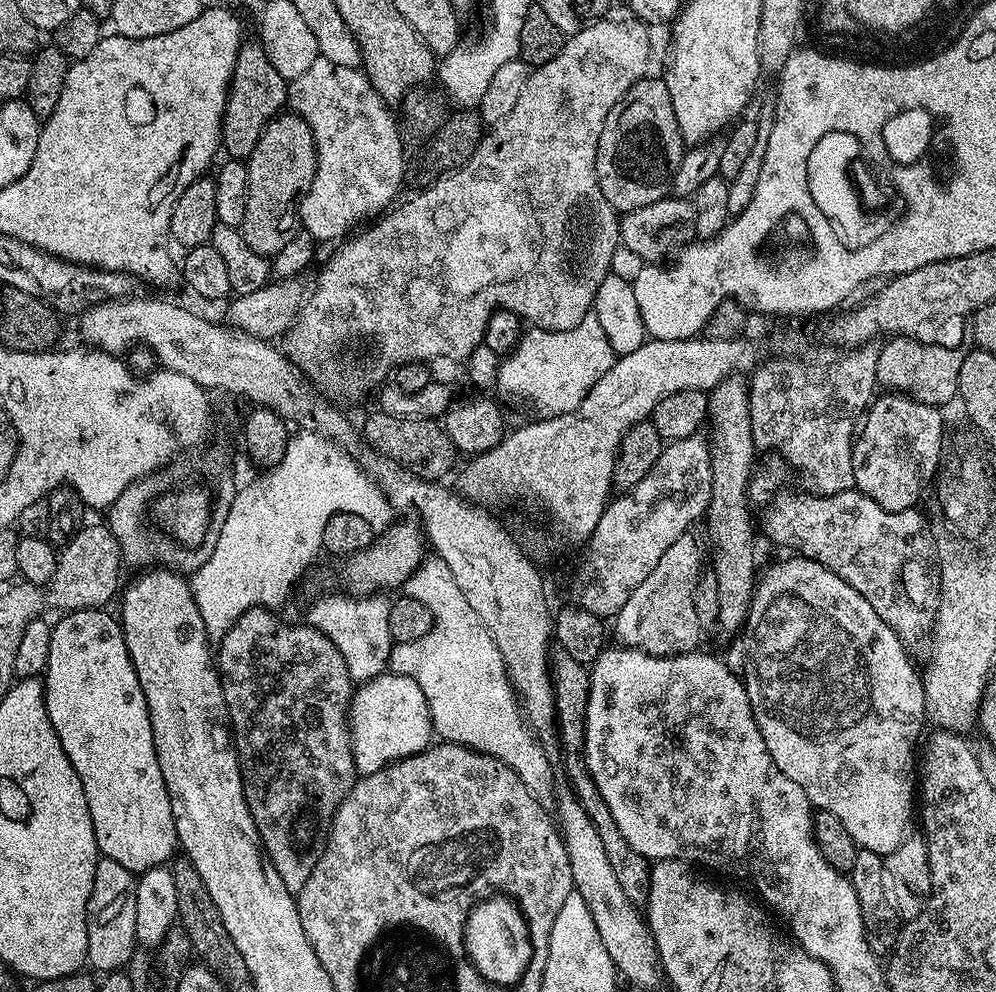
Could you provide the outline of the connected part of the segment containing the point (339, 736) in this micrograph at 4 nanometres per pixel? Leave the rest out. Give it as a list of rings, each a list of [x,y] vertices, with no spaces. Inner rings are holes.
[[[254,608],[245,614],[225,634],[224,639],[219,641],[218,671],[220,685],[224,691],[224,701],[228,703],[228,723],[236,745],[236,757],[240,759],[240,773],[242,774],[246,806],[250,806],[250,814],[258,826],[260,841],[264,843],[264,850],[272,859],[272,865],[278,870],[282,882],[286,882],[286,890],[298,894],[302,890],[302,886],[306,886],[310,874],[314,874],[314,866],[318,866],[318,858],[322,858],[322,850],[328,841],[328,831],[332,828],[332,819],[338,806],[344,801],[346,794],[350,794],[350,790],[358,779],[358,773],[354,766],[354,754],[352,753],[352,730],[348,719],[348,710],[352,706],[354,681],[350,670],[346,670],[346,662],[342,658],[342,654],[338,652],[338,646],[334,646],[334,642],[330,642],[330,638],[326,638],[326,634],[322,634],[307,622],[287,624],[282,617],[276,615],[280,614],[267,608]]]

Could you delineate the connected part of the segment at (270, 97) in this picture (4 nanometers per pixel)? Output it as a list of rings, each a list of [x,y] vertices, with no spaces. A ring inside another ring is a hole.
[[[259,42],[241,43],[236,62],[232,85],[228,87],[228,102],[224,111],[224,125],[220,128],[220,142],[223,151],[233,160],[247,161],[248,156],[258,146],[258,138],[266,130],[268,123],[279,116],[288,104],[288,81],[274,70],[266,50]]]

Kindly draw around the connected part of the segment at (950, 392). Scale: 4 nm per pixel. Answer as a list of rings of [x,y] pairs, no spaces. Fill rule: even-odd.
[[[898,336],[879,345],[876,363],[876,382],[881,389],[892,394],[903,394],[923,404],[945,406],[957,399],[960,390],[960,371],[965,349],[943,348],[937,344],[923,344]]]

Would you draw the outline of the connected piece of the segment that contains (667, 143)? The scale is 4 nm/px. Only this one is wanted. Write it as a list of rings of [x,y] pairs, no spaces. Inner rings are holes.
[[[662,78],[639,80],[606,114],[606,126],[598,138],[596,177],[606,202],[617,213],[627,214],[664,199],[671,193],[672,179],[685,151],[666,82]]]

